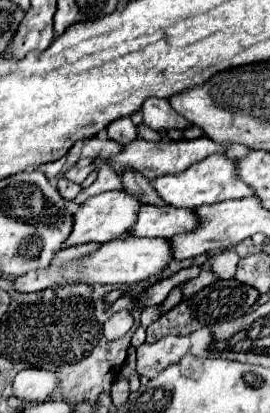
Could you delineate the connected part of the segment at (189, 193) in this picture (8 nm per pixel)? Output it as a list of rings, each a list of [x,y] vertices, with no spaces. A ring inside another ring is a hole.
[[[210,155],[208,159],[202,159],[200,163],[188,167],[184,173],[162,175],[160,179],[152,181],[152,187],[168,205],[190,207],[190,209],[196,209],[200,205],[222,203],[228,199],[252,197],[252,189],[246,187],[246,183],[240,183],[240,177],[236,175],[236,161],[230,159],[228,155]]]

